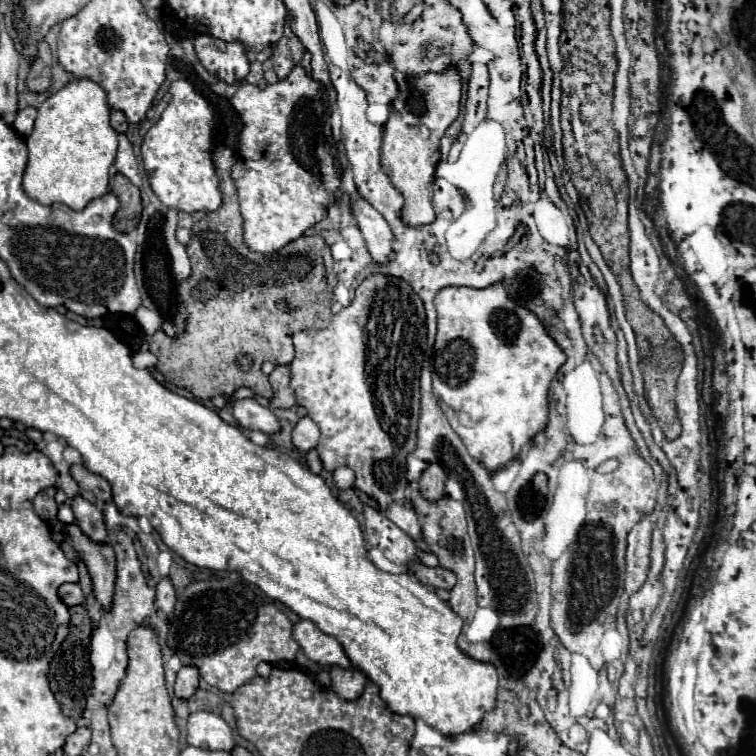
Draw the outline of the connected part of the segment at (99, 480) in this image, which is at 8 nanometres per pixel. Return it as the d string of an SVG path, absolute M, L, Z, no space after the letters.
M70 465L70 475L80 485L80 489L92 491L96 499L100 499L104 503L112 501L110 485L108 485L108 481L104 477L96 475L96 473L90 473L84 465Z

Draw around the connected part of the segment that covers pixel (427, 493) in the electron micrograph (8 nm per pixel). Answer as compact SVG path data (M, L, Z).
M430 463L428 469L420 477L420 493L426 501L434 503L444 497L444 481L446 473L438 463Z

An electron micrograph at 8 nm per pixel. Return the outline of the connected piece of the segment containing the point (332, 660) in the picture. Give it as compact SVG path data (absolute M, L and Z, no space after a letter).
M306 619L298 621L294 625L294 639L298 641L304 655L314 663L338 665L342 669L352 667L352 663L346 657L342 645L334 637L322 633L312 621L306 621Z

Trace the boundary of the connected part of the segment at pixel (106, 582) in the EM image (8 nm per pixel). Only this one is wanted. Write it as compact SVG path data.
M76 523L64 525L64 531L66 531L66 541L72 545L72 549L80 555L80 559L86 563L90 571L96 599L108 611L114 593L114 577L116 577L116 557L110 543L96 543L88 539L78 529Z

